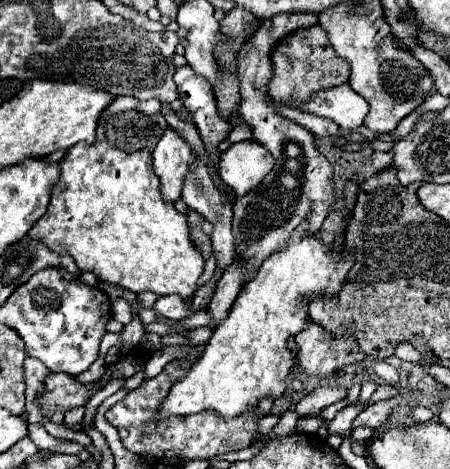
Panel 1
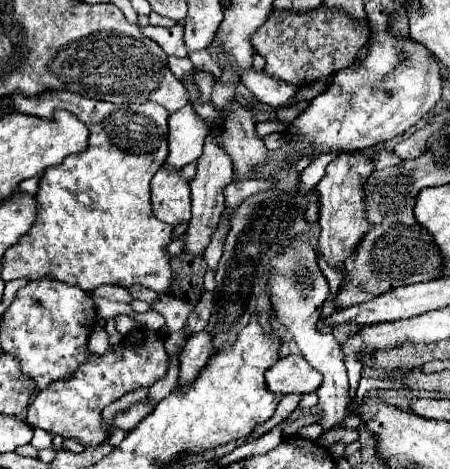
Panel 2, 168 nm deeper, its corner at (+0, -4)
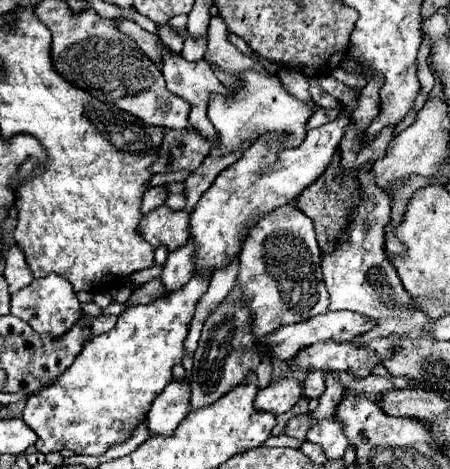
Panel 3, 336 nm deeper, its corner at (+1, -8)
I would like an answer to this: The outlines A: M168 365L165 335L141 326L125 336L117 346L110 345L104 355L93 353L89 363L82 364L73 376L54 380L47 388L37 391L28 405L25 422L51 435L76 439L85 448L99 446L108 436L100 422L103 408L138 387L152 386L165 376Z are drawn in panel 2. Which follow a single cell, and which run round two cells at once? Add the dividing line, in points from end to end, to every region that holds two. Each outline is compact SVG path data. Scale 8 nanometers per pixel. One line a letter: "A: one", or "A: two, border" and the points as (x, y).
A: one

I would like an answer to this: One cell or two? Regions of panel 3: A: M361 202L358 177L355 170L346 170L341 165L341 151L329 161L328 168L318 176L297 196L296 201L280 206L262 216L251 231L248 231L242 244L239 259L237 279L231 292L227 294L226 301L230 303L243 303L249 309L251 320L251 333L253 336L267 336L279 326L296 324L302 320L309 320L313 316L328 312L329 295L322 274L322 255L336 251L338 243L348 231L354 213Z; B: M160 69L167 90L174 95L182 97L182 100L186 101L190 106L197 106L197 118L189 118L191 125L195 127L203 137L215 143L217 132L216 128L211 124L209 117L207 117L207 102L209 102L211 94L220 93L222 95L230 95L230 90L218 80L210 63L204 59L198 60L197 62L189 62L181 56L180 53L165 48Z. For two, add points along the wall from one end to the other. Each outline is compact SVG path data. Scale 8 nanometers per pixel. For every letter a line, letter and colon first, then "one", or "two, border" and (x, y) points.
A: two, border (295, 202), (294, 204), (312, 222), (317, 245), (322, 254)
B: one

